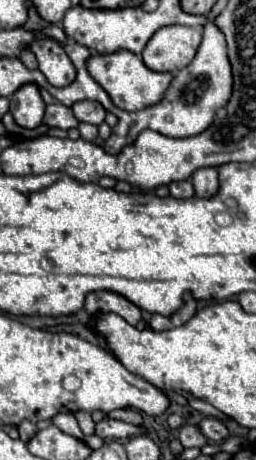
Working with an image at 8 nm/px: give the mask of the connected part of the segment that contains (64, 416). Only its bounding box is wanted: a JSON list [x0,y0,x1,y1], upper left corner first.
[51,413,83,439]

